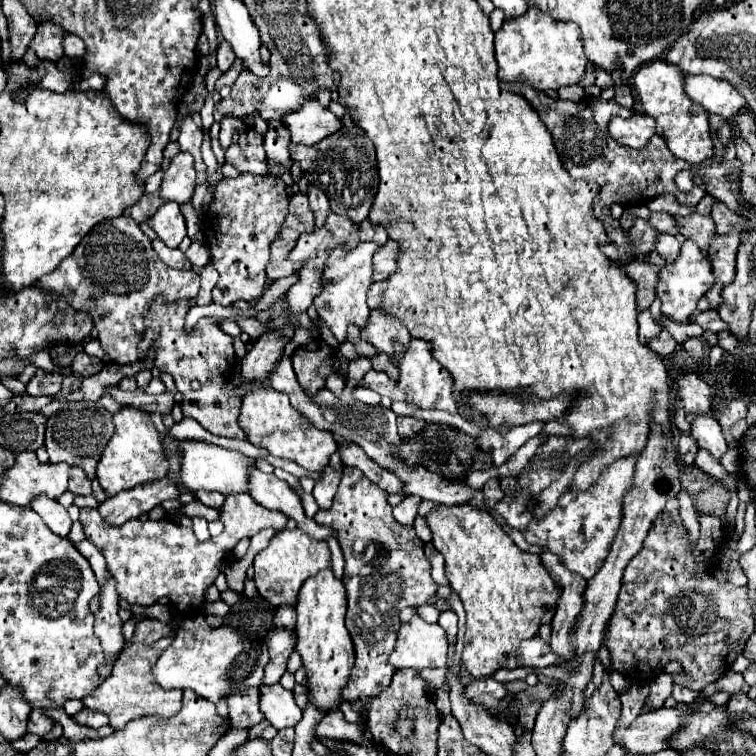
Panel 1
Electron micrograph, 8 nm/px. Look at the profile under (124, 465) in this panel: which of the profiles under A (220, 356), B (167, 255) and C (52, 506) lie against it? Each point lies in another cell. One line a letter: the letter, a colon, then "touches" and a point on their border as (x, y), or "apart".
A: apart
B: apart
C: apart

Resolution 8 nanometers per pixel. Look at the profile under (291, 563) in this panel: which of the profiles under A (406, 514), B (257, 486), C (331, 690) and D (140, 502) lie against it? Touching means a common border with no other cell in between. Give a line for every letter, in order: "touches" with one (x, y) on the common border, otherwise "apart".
A: apart
B: touches (309, 535)
C: touches (306, 580)
D: apart

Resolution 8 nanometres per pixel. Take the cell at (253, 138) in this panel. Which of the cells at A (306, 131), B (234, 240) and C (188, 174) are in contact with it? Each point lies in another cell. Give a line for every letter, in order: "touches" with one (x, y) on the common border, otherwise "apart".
A: apart
B: touches (255, 173)
C: apart

